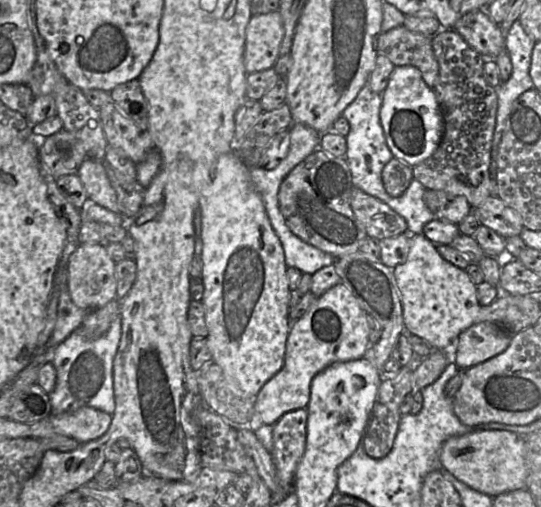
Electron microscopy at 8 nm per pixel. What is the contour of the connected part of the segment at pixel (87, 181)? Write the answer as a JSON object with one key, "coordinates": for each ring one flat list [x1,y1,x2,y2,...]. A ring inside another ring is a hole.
{"coordinates":[[86,158,77,175,87,193,88,202,94,202,122,216,116,192,106,173,105,160]]}

